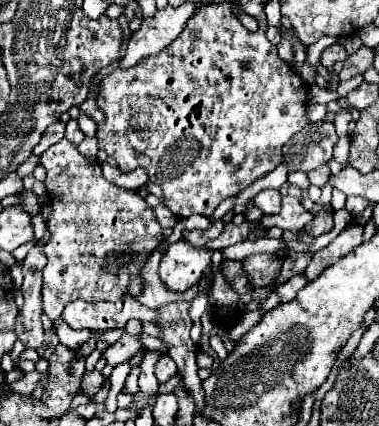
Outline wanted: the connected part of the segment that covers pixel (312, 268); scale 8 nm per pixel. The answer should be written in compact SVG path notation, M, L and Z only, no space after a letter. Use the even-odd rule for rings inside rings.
M353 222L345 226L345 230L331 242L327 248L323 248L307 266L305 276L307 280L315 280L329 264L333 264L337 258L341 258L345 252L351 252L355 246L363 242L363 226L359 222Z

